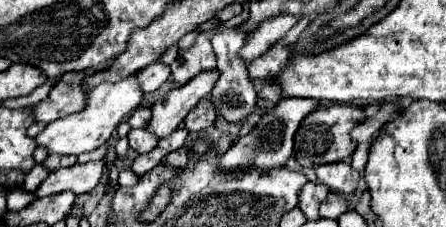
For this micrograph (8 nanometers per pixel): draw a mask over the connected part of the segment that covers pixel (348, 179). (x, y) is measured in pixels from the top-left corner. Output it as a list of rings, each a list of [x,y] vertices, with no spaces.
[[[347,161],[319,165],[315,171],[317,171],[317,179],[323,185],[327,185],[331,191],[339,191],[343,195],[349,195],[357,189],[359,171],[355,171],[351,167],[351,163],[347,163]]]

